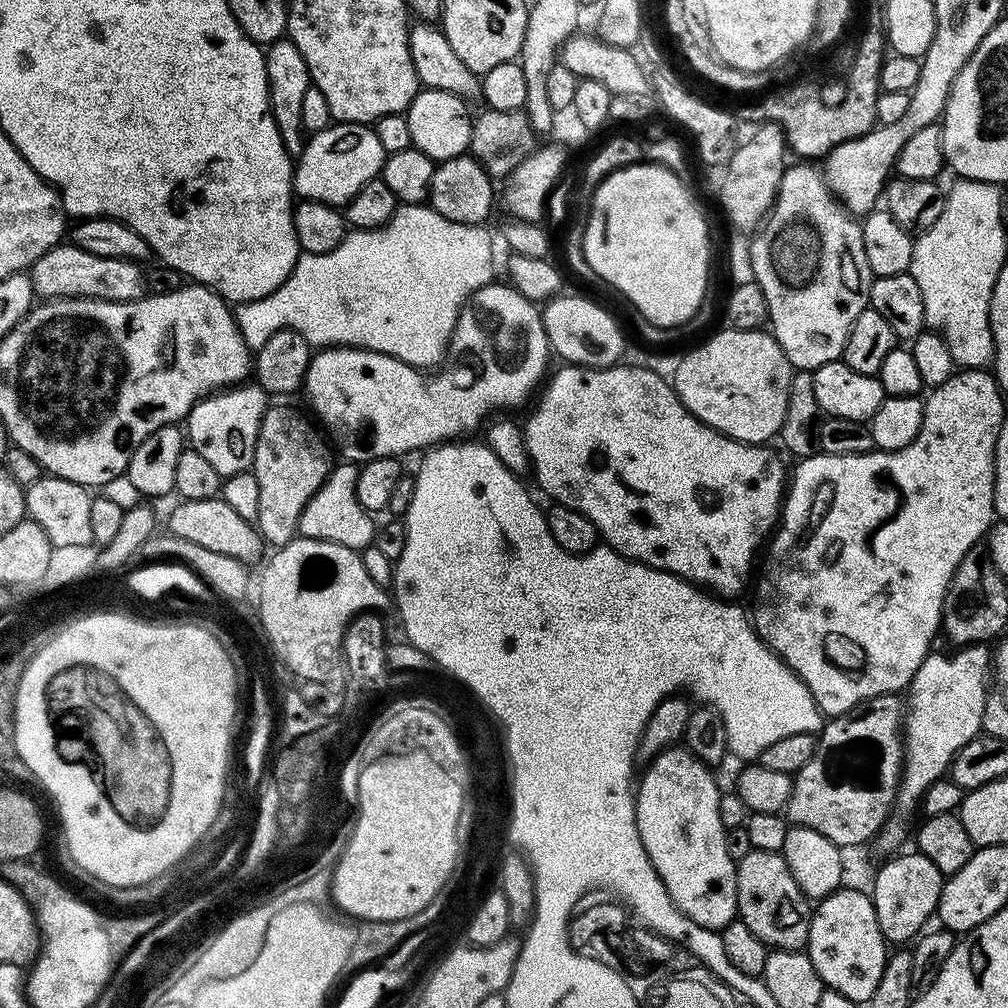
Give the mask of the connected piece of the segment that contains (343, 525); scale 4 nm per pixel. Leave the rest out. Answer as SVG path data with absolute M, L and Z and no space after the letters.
M352 462L347 463L337 463L333 467L323 486L316 491L314 498L310 498L310 502L304 507L300 519L299 535L309 541L325 540L328 543L325 545L335 546L337 549L363 550L376 540L374 539L376 524L372 521L375 519L360 505L356 497L357 465Z

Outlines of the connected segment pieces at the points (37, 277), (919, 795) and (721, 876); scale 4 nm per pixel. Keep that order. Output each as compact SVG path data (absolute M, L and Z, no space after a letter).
M71 242L55 244L30 269L32 291L44 300L69 300L70 298L92 298L113 300L125 304L128 300L138 300L146 292L146 272L135 260L118 258L98 258L98 254L86 254Z
M970 645L961 647L952 655L931 652L923 660L909 684L909 693L913 698L909 699L908 709L905 715L904 741L905 758L904 769L901 772L900 789L897 792L895 809L899 814L910 814L923 801L925 793L930 786L943 779L951 769L952 760L959 750L966 746L983 731L985 718L985 704L988 701L988 692L991 688L994 675L994 660L991 651L985 645Z
M687 747L665 748L657 756L660 757L653 762L652 768L645 770L641 780L639 777L634 792L638 834L658 878L662 878L678 911L698 926L719 933L738 916L737 861L730 858L726 846L726 823L720 817L720 788L712 777L713 769L697 759Z

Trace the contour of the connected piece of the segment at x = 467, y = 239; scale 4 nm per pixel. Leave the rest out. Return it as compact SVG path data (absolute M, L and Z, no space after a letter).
M409 203L383 228L349 231L343 242L326 254L303 253L278 290L235 309L236 325L252 350L260 349L274 334L288 328L316 350L367 348L398 358L417 370L435 369L449 351L456 319L468 297L493 283L492 236L486 229L448 221L431 206Z

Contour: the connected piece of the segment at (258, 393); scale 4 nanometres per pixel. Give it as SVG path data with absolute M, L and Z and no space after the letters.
M232 386L197 400L186 417L186 440L191 451L202 454L221 478L251 469L264 409L270 404L263 388L244 387L248 386Z

